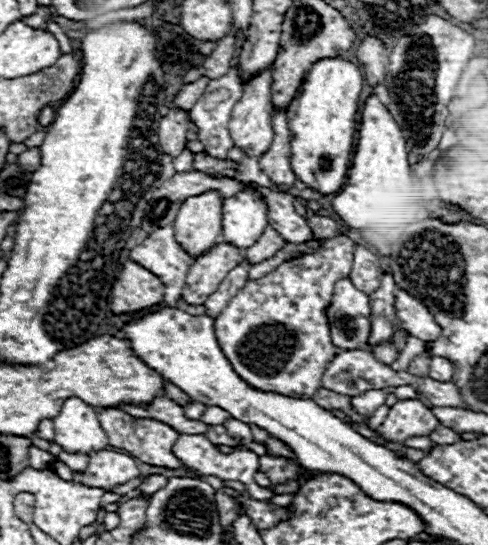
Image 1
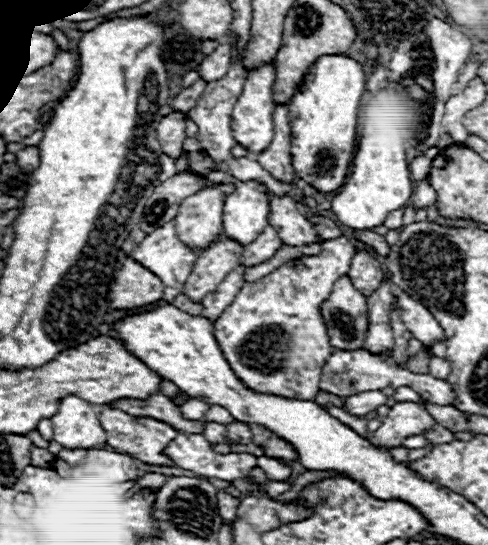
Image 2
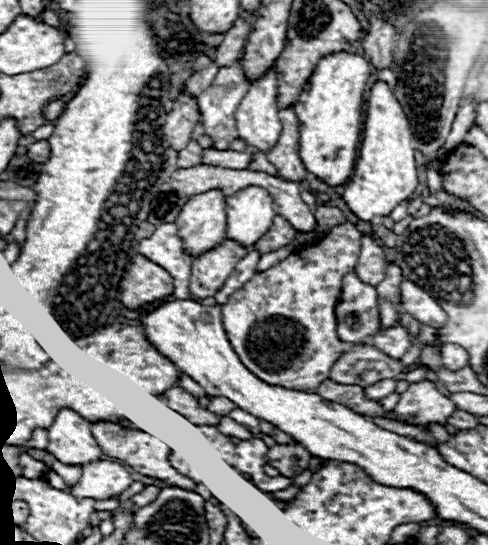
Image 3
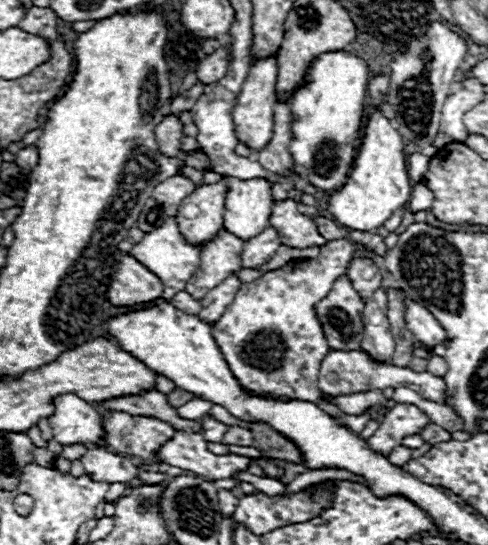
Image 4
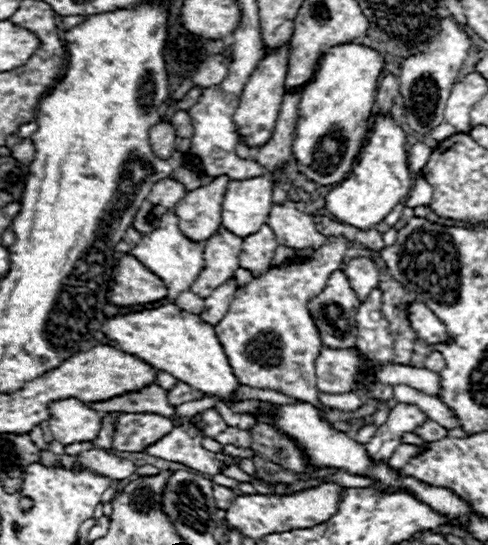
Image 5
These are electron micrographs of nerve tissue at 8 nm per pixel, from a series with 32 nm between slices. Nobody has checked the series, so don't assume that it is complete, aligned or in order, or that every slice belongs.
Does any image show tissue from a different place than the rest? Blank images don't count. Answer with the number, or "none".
none

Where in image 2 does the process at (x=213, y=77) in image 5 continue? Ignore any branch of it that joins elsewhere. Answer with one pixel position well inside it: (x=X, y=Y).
(x=216, y=67)

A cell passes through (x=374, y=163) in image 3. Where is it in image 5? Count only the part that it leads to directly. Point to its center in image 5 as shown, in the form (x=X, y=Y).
(x=380, y=180)

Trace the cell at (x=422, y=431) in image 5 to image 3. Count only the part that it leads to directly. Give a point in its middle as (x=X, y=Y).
(x=464, y=421)

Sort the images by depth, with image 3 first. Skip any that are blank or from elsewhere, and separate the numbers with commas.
3, 1, 2, 4, 5

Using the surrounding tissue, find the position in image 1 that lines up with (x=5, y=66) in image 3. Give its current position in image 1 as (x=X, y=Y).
(x=2, y=69)

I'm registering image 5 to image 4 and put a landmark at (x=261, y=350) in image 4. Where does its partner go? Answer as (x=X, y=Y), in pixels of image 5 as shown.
(x=263, y=348)

